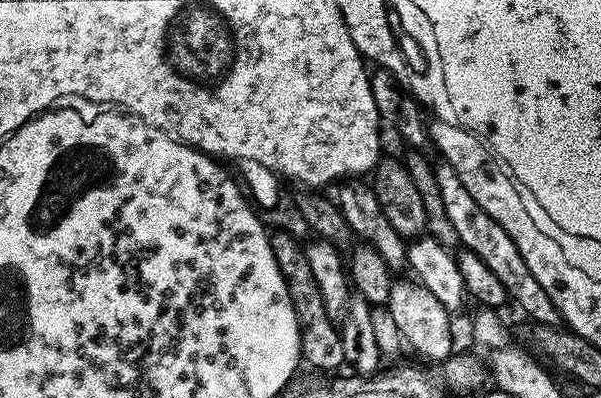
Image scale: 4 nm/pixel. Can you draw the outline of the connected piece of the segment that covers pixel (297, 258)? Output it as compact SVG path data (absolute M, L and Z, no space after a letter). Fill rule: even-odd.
M287 233L273 234L271 240L274 257L278 261L278 269L286 281L286 289L290 293L294 313L298 317L300 354L303 362L317 367L320 373L339 372L345 366L340 328L337 320L332 319L330 313L326 313L322 292L318 290L318 281L314 281L314 273L310 270L310 261L306 261L306 253L301 240Z

